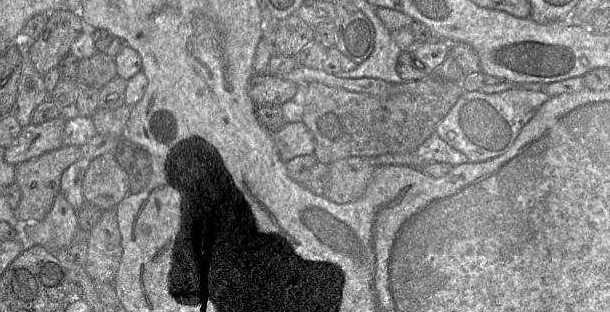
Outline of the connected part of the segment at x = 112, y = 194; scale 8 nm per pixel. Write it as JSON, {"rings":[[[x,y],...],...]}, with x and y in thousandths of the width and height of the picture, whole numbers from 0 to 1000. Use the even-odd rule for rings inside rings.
{"rings":[[[177,487],[151,510],[136,574],[139,644],[166,673],[180,673],[213,619],[211,551],[190,513],[185,487]]]}

